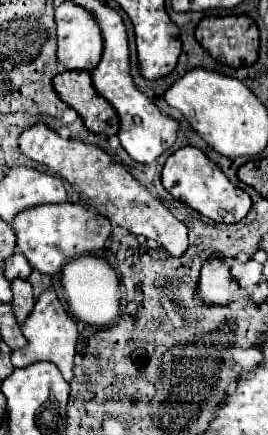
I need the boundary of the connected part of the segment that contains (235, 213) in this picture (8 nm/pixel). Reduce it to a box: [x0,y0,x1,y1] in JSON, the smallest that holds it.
[162,146,252,224]

